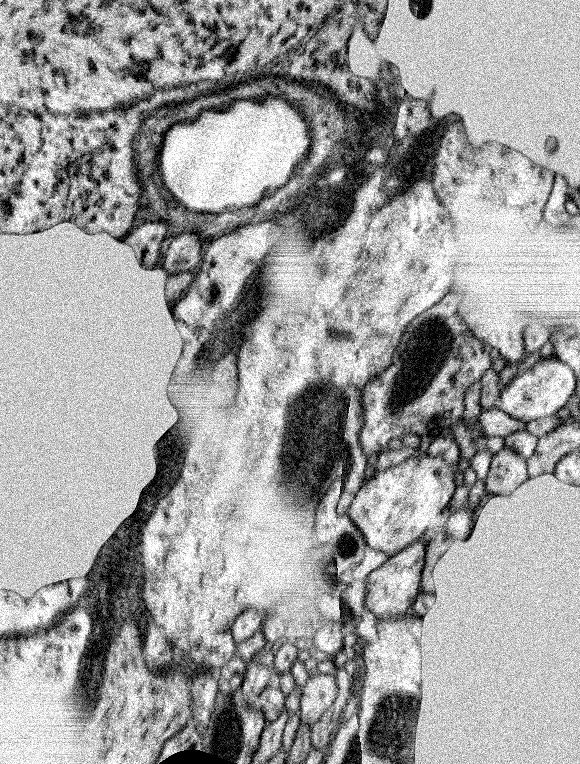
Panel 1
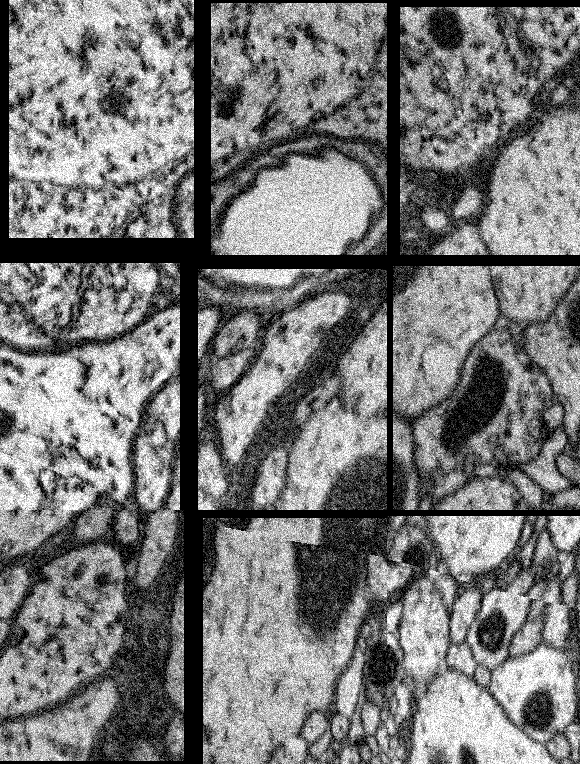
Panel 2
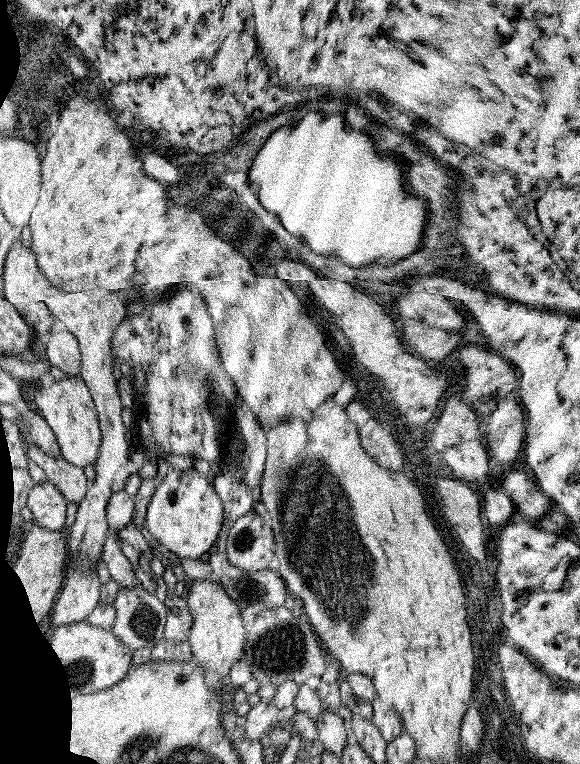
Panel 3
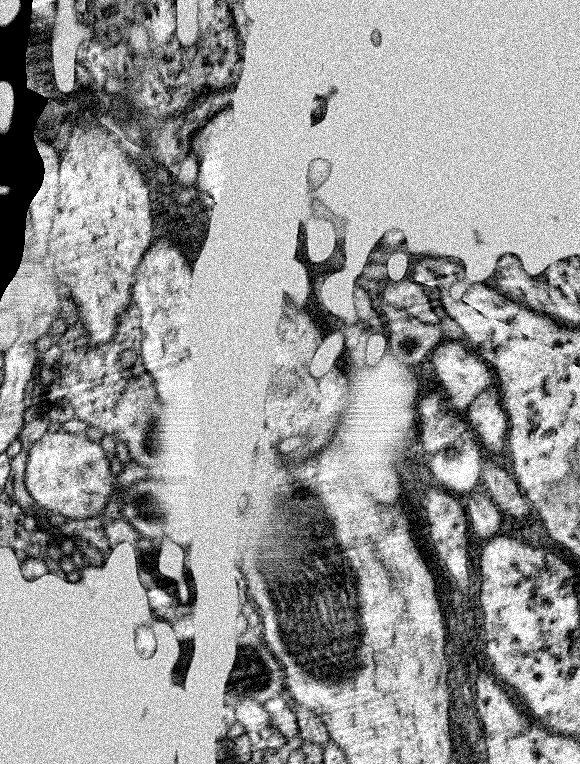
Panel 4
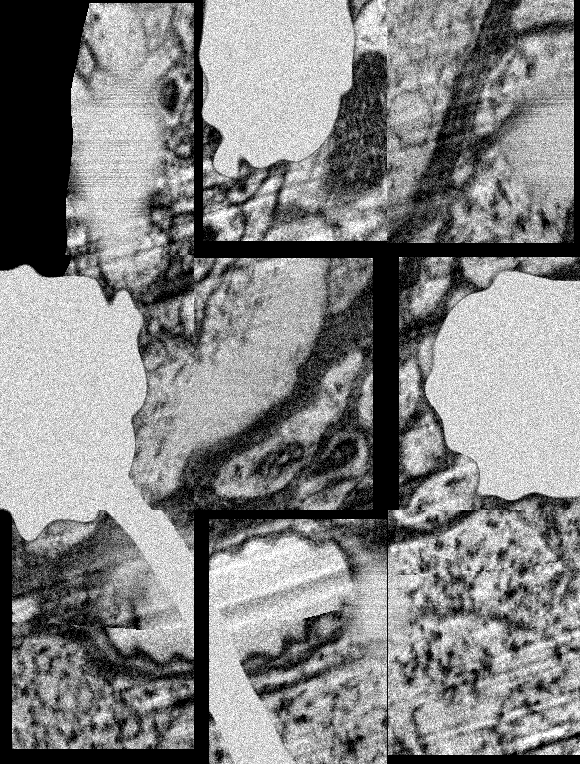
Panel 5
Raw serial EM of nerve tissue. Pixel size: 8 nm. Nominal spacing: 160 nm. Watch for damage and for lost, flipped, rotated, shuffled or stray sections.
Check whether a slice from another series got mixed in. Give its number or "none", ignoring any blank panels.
none

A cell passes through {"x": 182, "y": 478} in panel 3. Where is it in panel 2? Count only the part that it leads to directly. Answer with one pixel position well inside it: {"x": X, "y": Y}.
{"x": 476, "y": 524}

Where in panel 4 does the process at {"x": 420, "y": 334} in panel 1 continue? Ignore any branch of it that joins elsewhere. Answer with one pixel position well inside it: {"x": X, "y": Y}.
{"x": 90, "y": 384}

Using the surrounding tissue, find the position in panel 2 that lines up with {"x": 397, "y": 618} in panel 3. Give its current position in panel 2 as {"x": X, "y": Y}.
{"x": 278, "y": 675}

